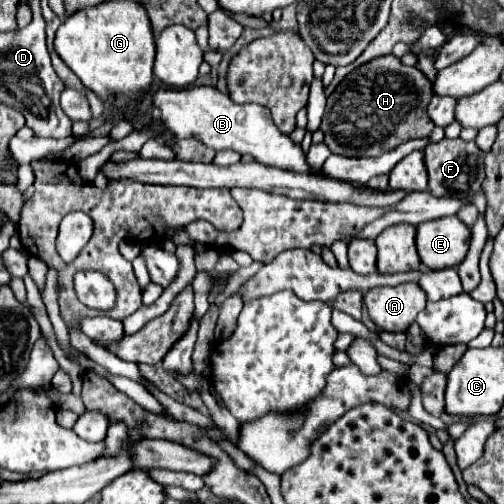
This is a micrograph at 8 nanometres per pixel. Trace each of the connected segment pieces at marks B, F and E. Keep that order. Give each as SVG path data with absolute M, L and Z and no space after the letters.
M188 86L182 90L174 90L174 88L160 88L154 96L152 96L152 104L154 108L158 108L158 118L162 120L162 124L176 136L176 138L196 138L200 140L204 146L212 148L212 150L234 150L240 154L252 154L256 162L262 162L266 166L276 166L276 168L284 168L284 170L296 170L296 172L312 172L306 164L306 154L302 152L300 144L294 144L286 134L282 134L272 118L270 112L260 106L260 104L234 104L230 102L230 98L222 92L218 92L216 88L210 86Z
M460 138L440 140L424 148L424 164L430 176L430 192L444 198L472 198L482 188L484 182L484 152L474 142L464 142Z
M458 216L422 222L416 234L418 254L430 270L452 268L466 258L470 246L470 228Z

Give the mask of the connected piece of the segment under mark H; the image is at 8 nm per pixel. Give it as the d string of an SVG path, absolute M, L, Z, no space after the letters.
M388 54L382 58L376 58L354 72L350 72L340 86L328 96L326 112L322 118L320 130L324 132L324 144L330 148L332 154L340 156L378 156L386 150L394 150L402 142L408 142L412 138L428 138L428 134L434 130L434 124L430 122L426 108L432 98L432 84L430 80L414 66L404 66L396 56Z

